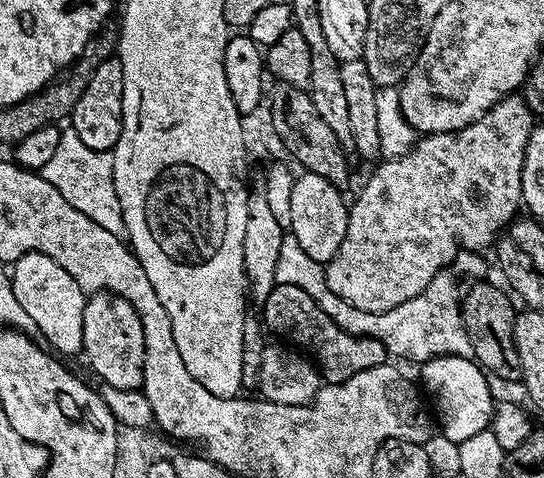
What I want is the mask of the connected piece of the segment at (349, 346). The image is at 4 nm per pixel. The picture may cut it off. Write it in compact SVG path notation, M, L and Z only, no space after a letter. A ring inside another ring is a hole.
M276 284L269 298L265 298L261 305L261 321L268 333L287 335L292 340L288 341L296 349L309 354L315 367L319 369L320 377L327 384L340 384L353 378L353 374L361 374L361 370L381 366L389 360L386 346L368 336L354 336L341 330L341 326L337 326L337 322L333 322L333 318L329 318L329 314L325 314L325 310L317 306L317 302L313 302L313 298L309 298L309 294L305 294L305 290L297 286Z

